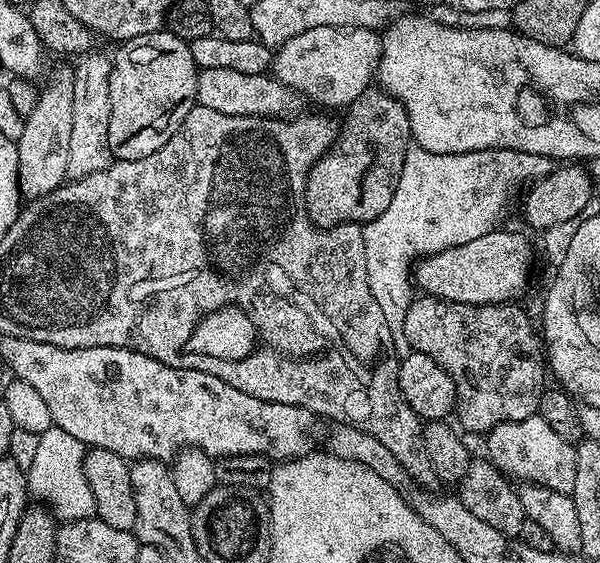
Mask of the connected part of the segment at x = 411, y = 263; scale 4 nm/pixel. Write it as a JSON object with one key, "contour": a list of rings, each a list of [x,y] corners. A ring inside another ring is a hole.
{"contour":[[[407,148],[392,203],[388,203],[384,215],[362,225],[368,287],[372,287],[372,295],[388,322],[388,331],[392,331],[392,343],[399,358],[407,357],[412,351],[404,335],[404,315],[408,315],[408,307],[416,300],[412,284],[416,259],[430,257],[460,243],[472,243],[480,235],[495,232],[510,196],[527,183],[547,177],[555,168],[549,157],[511,149],[433,153]]]}

